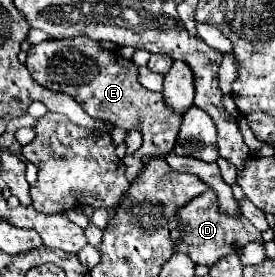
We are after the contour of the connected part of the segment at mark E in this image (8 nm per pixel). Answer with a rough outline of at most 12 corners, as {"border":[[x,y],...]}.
{"border":[[87,36],[29,48],[29,74],[95,120],[139,128],[125,156],[173,150],[181,116],[137,84],[137,66]]}

